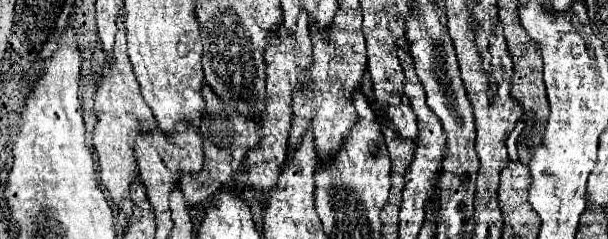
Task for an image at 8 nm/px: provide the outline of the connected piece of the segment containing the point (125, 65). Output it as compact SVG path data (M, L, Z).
M124 18L116 20L118 24L118 34L116 34L116 44L114 44L114 62L108 62L108 70L100 76L98 80L98 90L94 98L94 112L96 112L96 126L94 126L94 136L92 136L92 146L98 154L100 160L100 176L104 186L108 188L112 200L116 202L118 210L130 216L132 212L132 200L130 200L130 184L138 172L136 158L134 158L134 140L136 140L136 130L138 124L142 122L146 128L154 128L156 120L144 102L140 94L140 84L132 72L130 58L126 54L126 26Z

